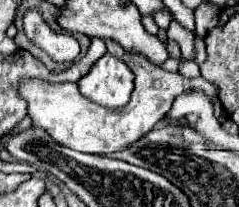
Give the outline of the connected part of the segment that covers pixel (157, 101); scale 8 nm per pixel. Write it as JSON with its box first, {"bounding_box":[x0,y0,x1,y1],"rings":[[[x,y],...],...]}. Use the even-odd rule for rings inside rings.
{"bounding_box":[20,54,217,154],"rings":[[[136,54],[124,56],[124,62],[128,62],[136,74],[134,78],[134,90],[128,106],[124,108],[104,108],[90,98],[84,98],[78,90],[78,84],[64,82],[64,84],[46,84],[40,80],[24,80],[20,84],[20,96],[28,102],[28,114],[32,116],[34,126],[44,128],[56,142],[62,146],[68,146],[78,152],[90,152],[90,154],[112,154],[126,150],[132,146],[132,142],[138,142],[142,136],[146,136],[170,110],[176,96],[180,96],[184,90],[199,88],[207,95],[217,98],[217,87],[205,80],[202,76],[186,78],[180,73],[174,73],[152,66],[144,58],[138,58]]]}

